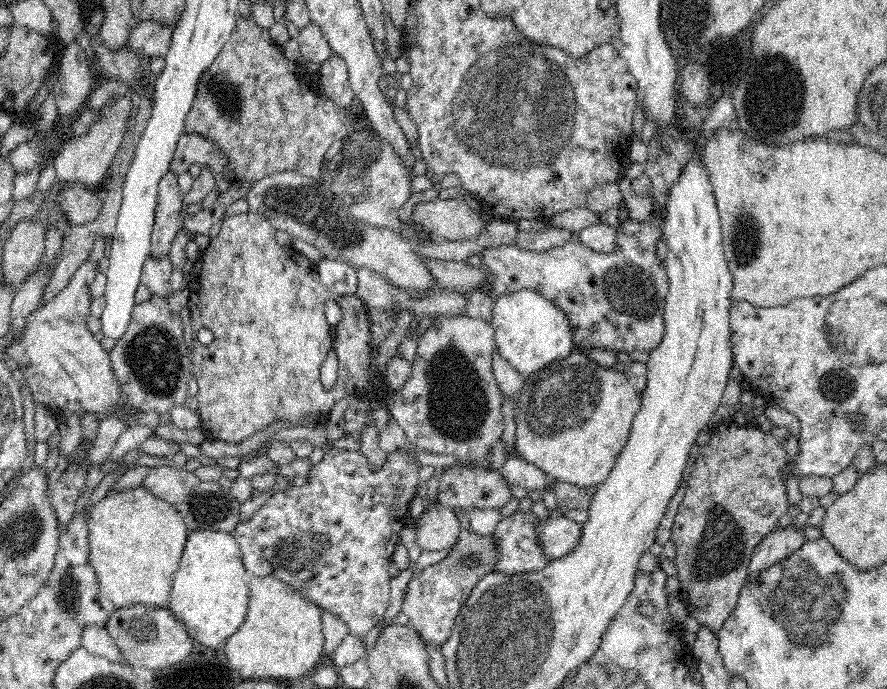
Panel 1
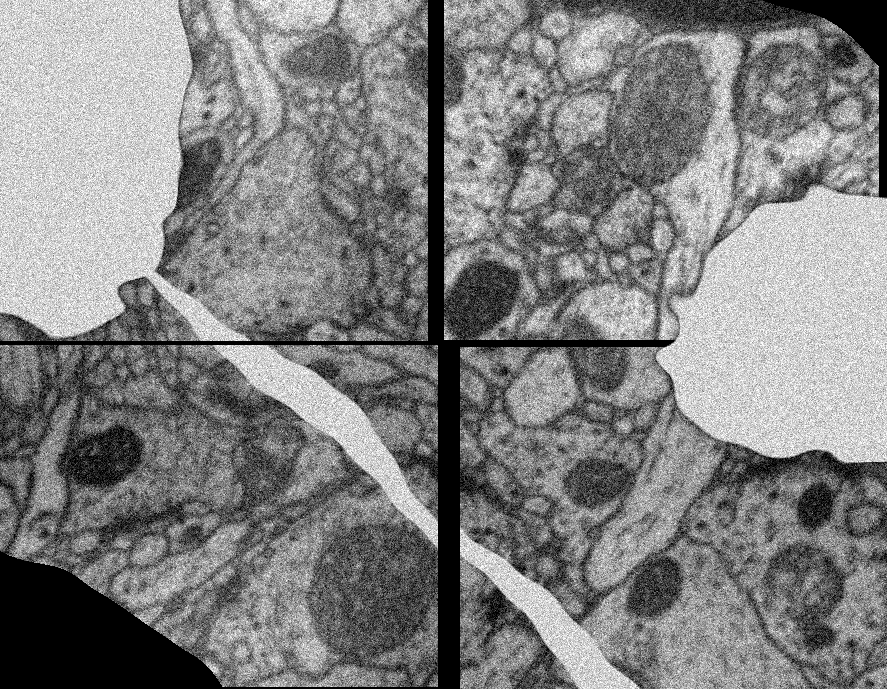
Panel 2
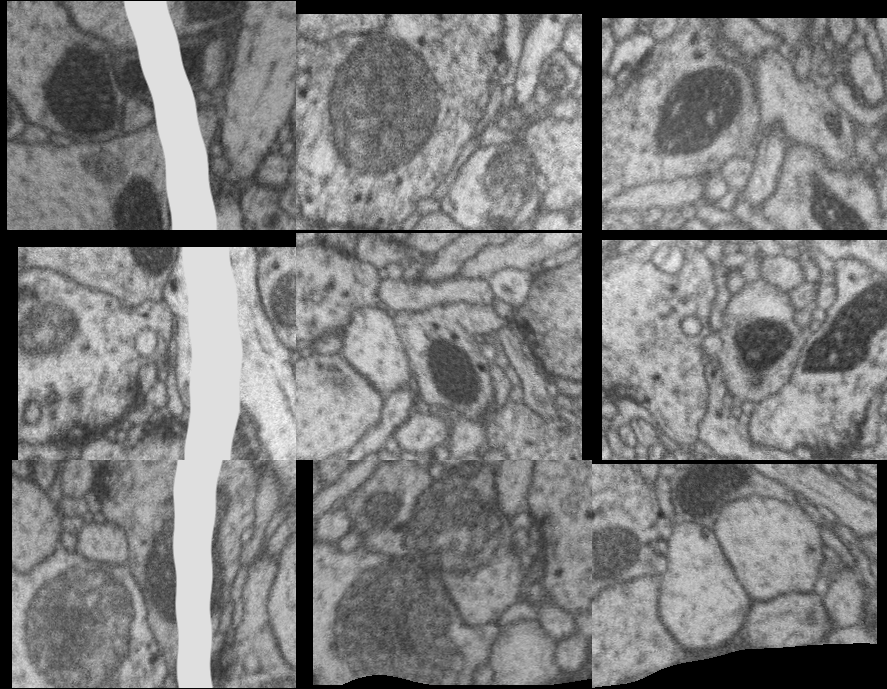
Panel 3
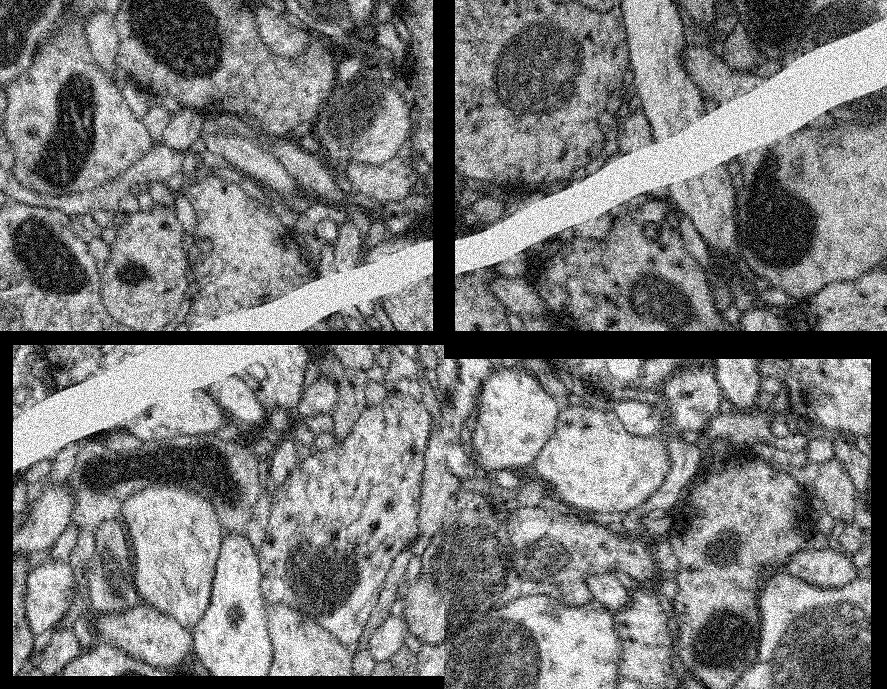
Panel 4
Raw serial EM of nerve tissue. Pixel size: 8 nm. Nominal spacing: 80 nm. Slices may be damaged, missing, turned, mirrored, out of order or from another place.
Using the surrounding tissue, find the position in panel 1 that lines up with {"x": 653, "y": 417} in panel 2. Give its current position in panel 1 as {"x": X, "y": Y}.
{"x": 645, "y": 375}

